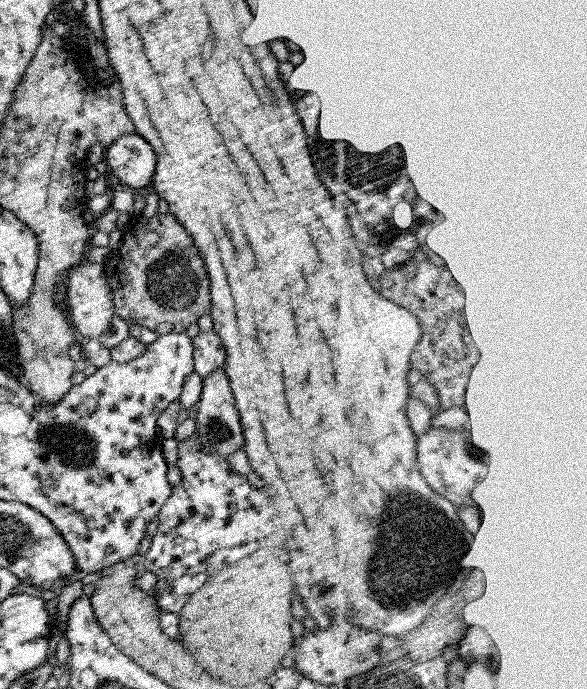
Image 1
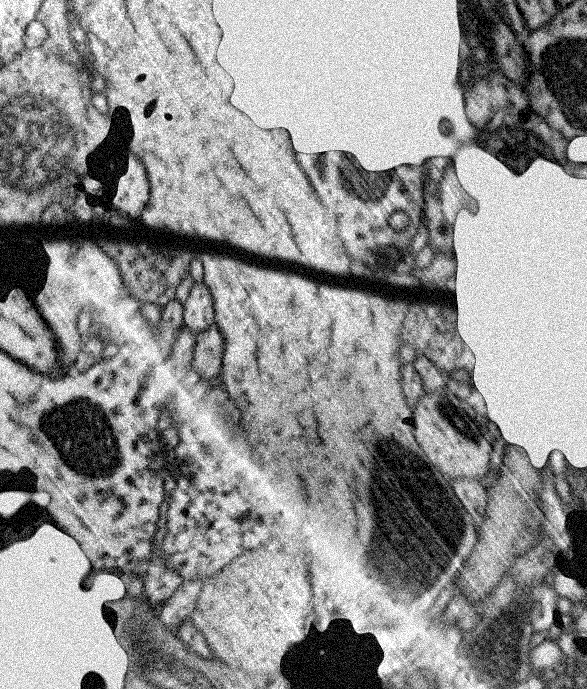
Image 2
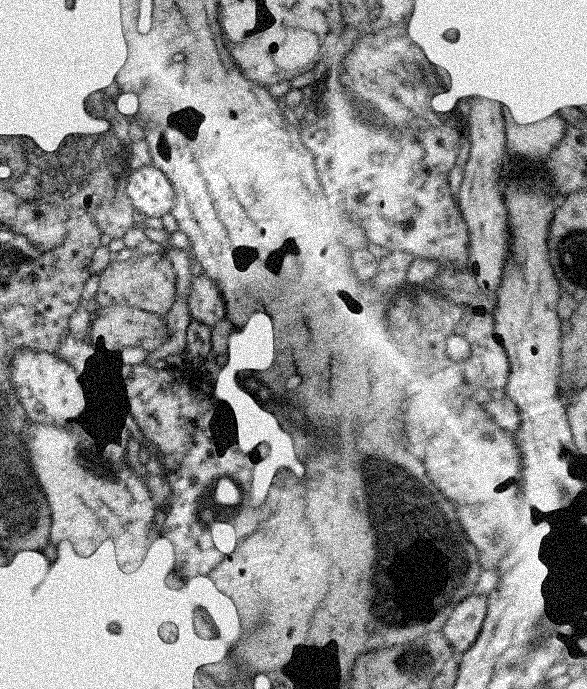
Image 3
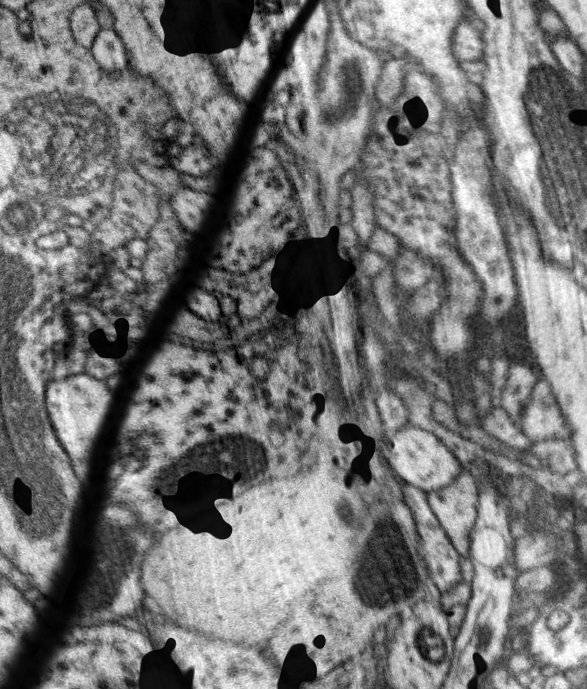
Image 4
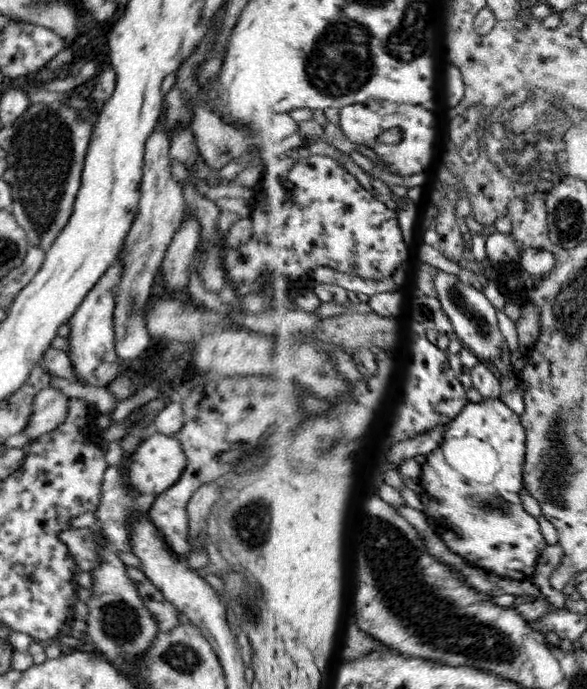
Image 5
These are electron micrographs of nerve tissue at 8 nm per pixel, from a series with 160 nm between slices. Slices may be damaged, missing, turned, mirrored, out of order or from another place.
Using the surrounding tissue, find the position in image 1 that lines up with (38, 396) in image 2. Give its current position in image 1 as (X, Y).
(29, 405)

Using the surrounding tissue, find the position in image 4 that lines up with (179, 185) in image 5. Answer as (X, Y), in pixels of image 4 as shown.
(408, 173)

